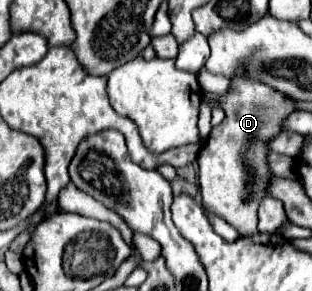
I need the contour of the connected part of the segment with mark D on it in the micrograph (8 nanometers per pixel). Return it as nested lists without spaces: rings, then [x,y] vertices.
[[[237,74],[231,80],[231,92],[219,98],[219,106],[225,110],[225,120],[211,130],[211,138],[201,148],[199,158],[197,158],[203,206],[211,214],[229,222],[237,232],[241,232],[241,236],[253,236],[253,234],[257,234],[257,206],[259,206],[259,200],[265,198],[267,180],[271,176],[271,172],[267,168],[267,152],[269,152],[267,140],[281,132],[281,122],[285,120],[287,114],[293,112],[293,102],[291,102],[291,98],[283,96],[281,92]]]

